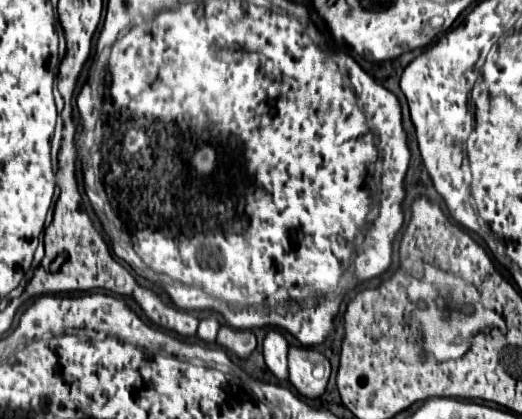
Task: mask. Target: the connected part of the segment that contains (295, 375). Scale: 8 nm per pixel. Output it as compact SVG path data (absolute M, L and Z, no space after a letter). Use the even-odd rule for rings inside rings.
M290 347L290 383L298 389L300 395L308 399L320 399L326 391L328 377L330 377L330 365L324 355L312 349L302 349L302 347ZM314 363L324 363L326 375L322 379L316 379L312 375Z

